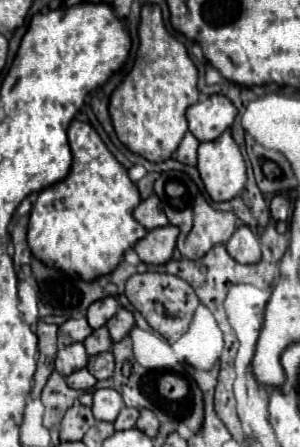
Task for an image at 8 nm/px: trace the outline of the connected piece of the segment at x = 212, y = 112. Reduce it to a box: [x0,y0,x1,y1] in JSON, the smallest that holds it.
[186,95,238,141]

